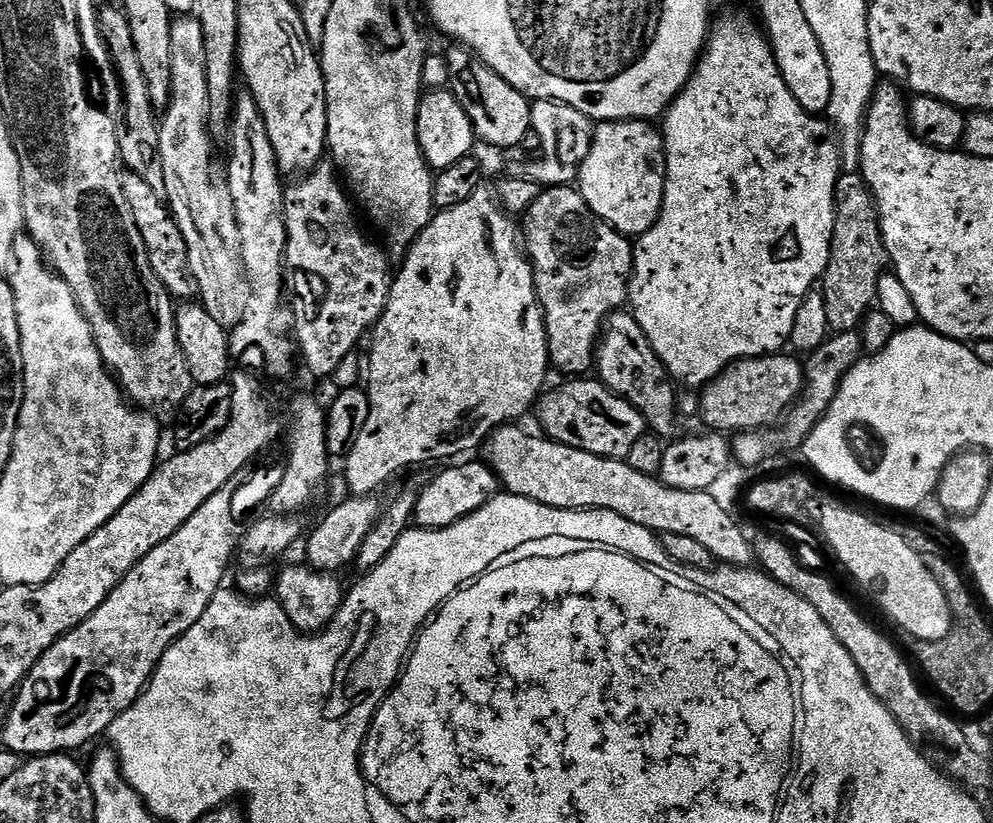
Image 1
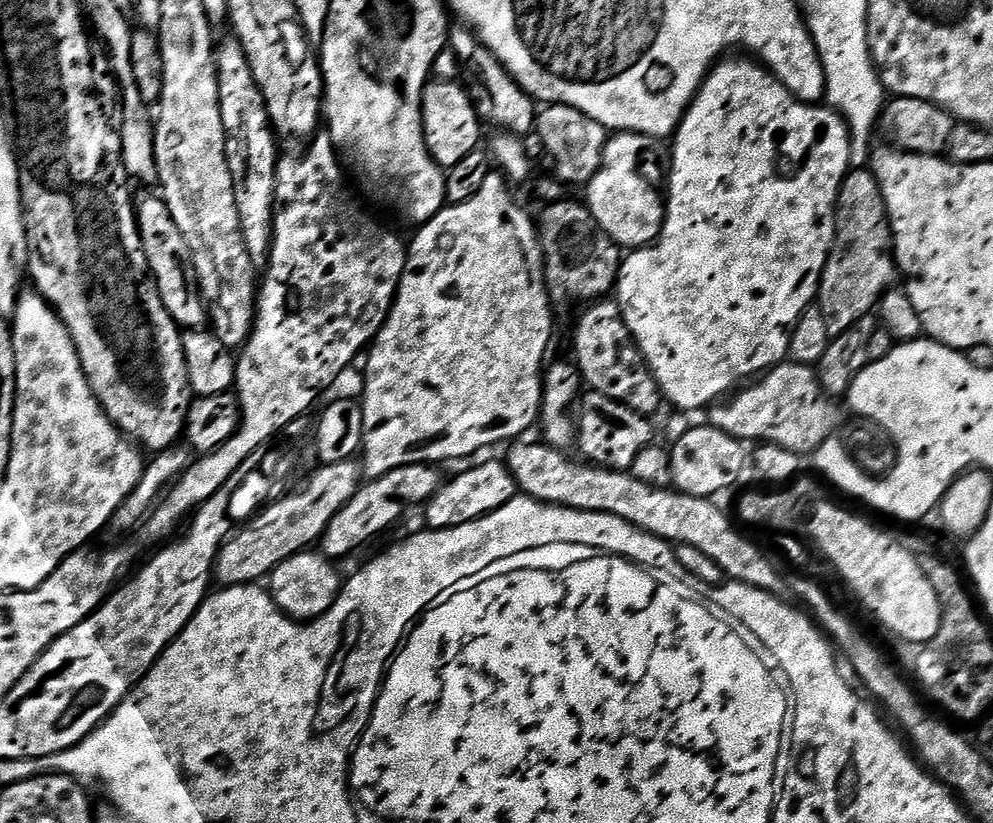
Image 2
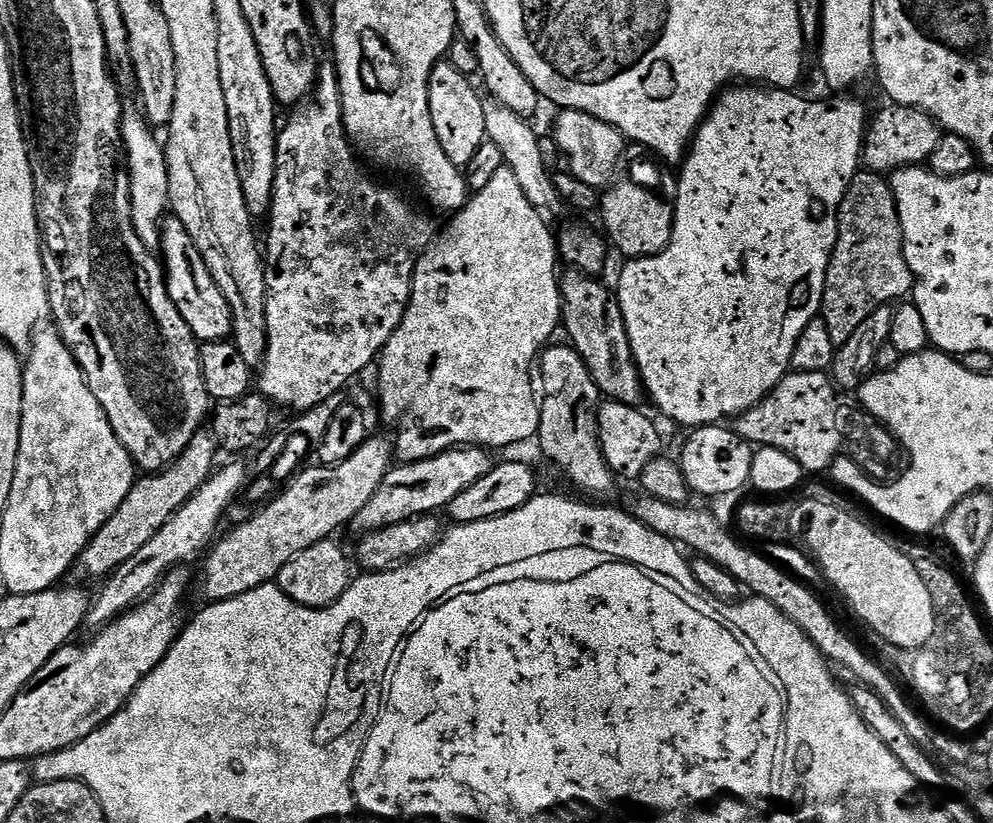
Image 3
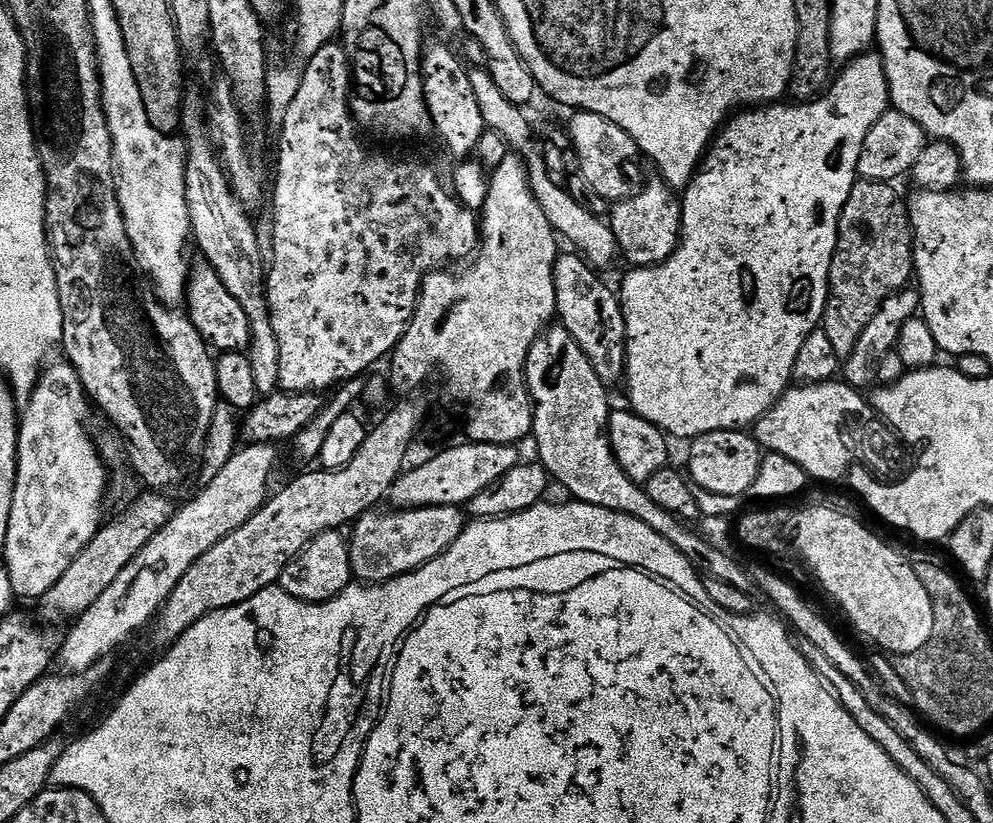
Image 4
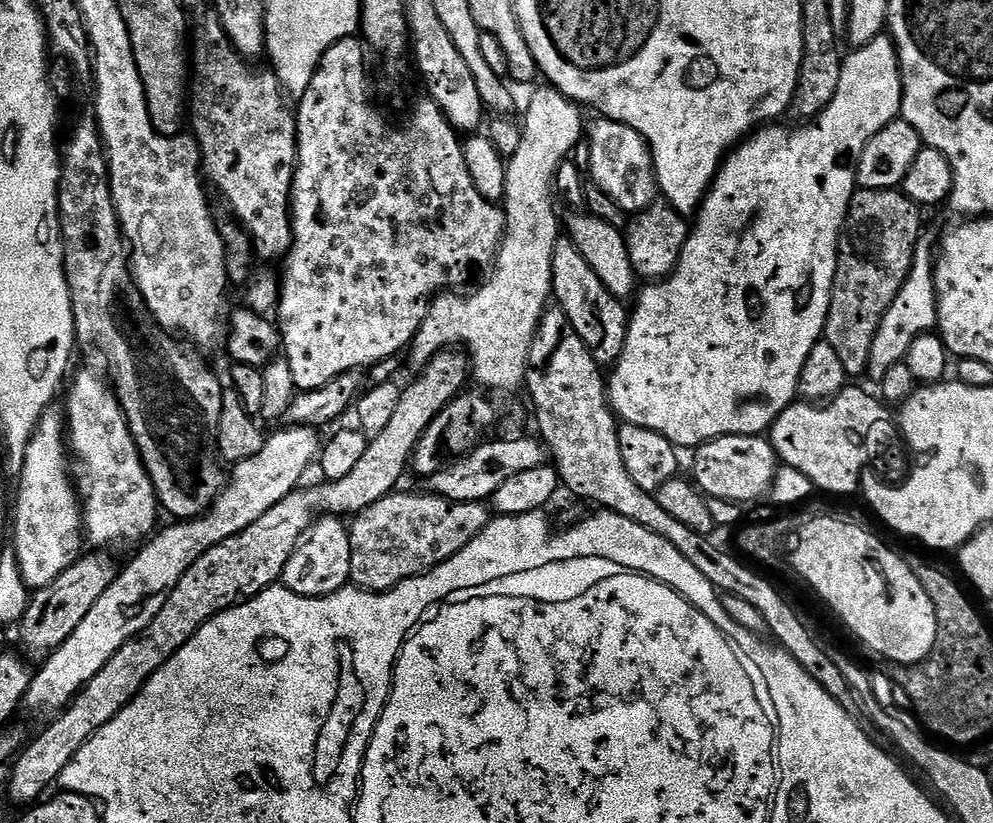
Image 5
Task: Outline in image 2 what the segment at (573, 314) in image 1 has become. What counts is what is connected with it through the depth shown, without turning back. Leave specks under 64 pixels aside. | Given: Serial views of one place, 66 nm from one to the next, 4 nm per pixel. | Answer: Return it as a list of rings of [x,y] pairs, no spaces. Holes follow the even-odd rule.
[[[563,198],[556,203],[549,203],[543,210],[544,217],[539,217],[538,231],[544,251],[544,279],[548,282],[548,295],[557,305],[572,304],[575,300],[595,302],[607,297],[615,289],[616,279],[620,277],[620,245],[613,242],[602,226],[598,226],[594,214],[583,203],[575,204],[570,198]]]

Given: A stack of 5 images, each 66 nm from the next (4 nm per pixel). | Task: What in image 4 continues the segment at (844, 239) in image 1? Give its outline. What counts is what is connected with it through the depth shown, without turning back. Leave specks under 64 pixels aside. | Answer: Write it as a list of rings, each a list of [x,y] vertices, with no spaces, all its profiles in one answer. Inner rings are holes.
[[[857,179],[840,215],[838,242],[828,275],[828,301],[824,307],[822,331],[826,338],[830,338],[834,354],[841,358],[847,358],[852,353],[856,343],[862,338],[862,332],[866,330],[866,326],[870,326],[870,318],[878,314],[882,302],[886,302],[886,298],[896,292],[905,291],[909,287],[908,279],[911,281],[914,276],[912,223],[908,220],[908,205],[905,197],[900,197],[894,189],[892,184]]]

